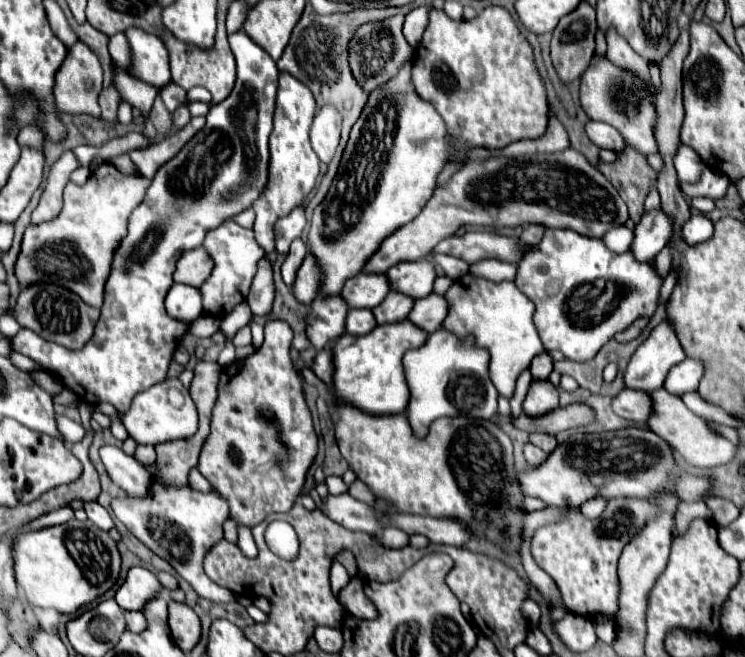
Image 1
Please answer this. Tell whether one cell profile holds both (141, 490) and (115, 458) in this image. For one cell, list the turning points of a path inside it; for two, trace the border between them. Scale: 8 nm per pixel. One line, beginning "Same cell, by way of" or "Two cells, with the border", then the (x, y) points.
Same cell, by way of (141, 480)

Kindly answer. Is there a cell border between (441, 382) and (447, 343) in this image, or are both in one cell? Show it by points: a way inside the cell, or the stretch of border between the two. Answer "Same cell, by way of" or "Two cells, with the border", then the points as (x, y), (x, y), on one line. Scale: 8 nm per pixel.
Same cell, by way of (442, 363)

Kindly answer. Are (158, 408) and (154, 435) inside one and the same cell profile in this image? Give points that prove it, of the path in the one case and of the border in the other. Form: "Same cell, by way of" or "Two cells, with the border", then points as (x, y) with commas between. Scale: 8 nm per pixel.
Same cell, by way of (163, 422)

